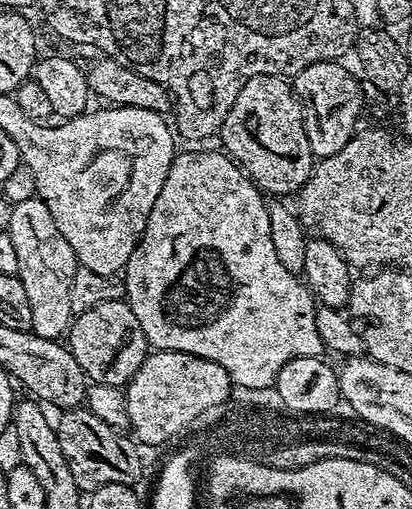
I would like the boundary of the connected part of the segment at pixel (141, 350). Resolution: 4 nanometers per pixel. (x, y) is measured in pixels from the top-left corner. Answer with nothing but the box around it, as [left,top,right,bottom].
[65,299,149,388]

